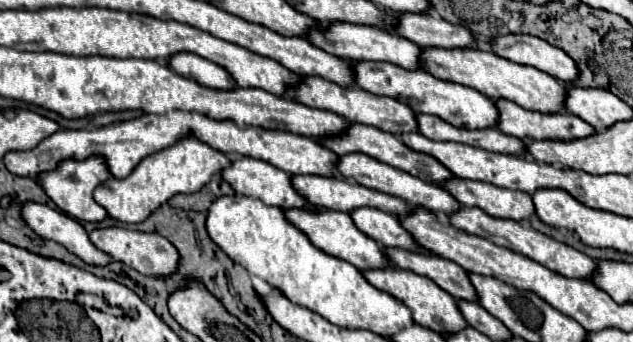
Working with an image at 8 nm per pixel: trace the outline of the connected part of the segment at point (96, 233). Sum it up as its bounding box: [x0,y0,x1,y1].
[89,227,179,277]

